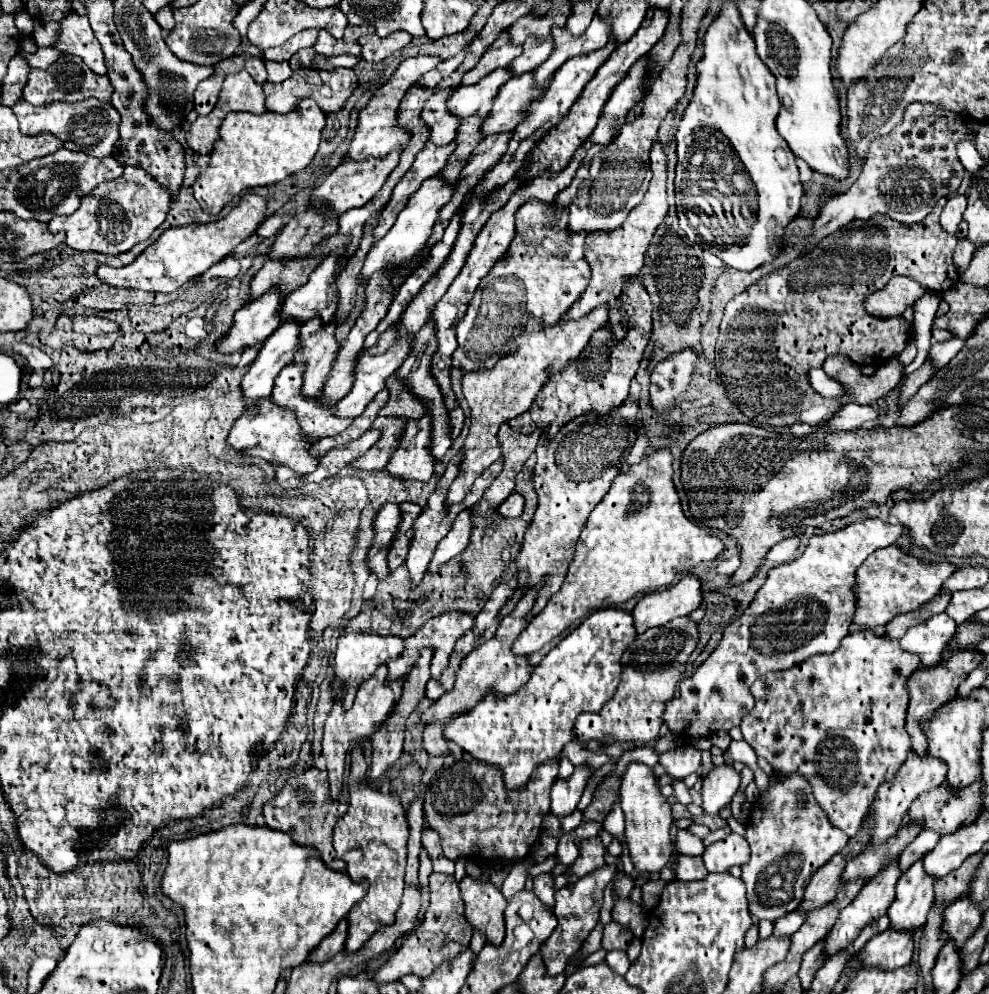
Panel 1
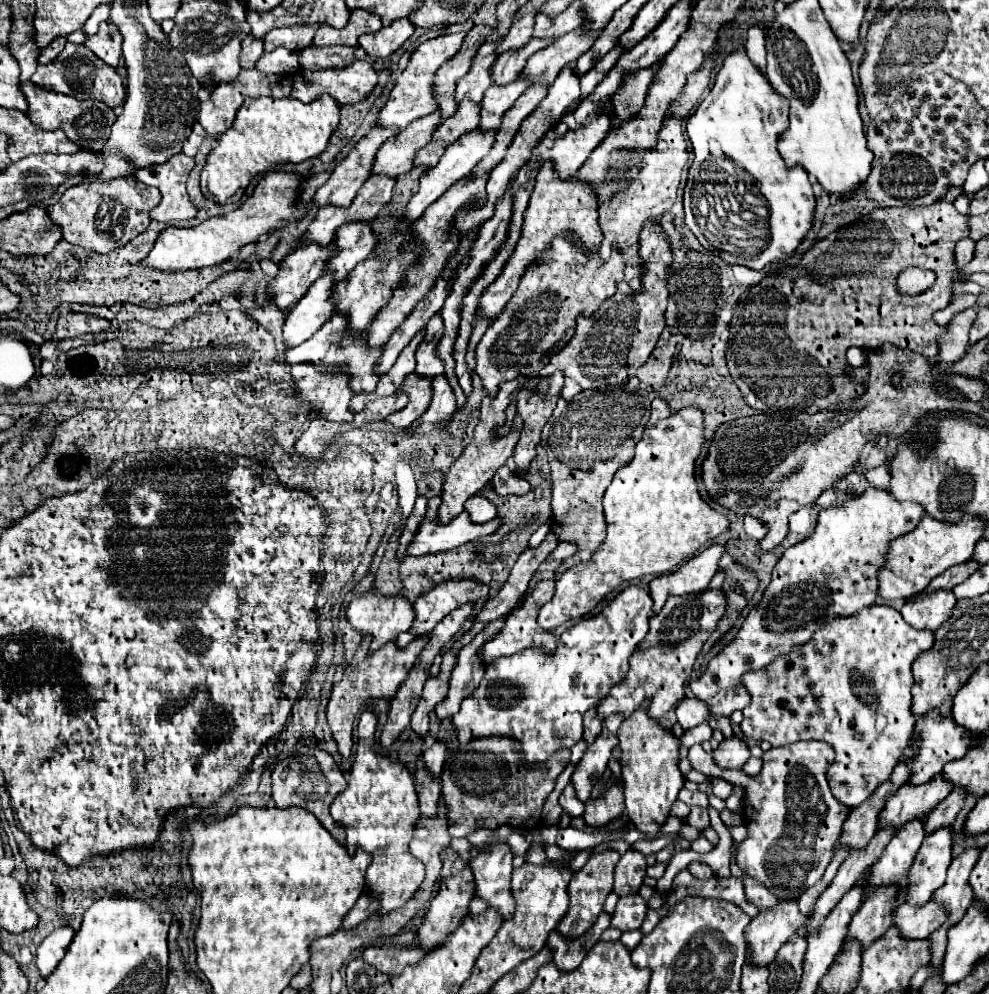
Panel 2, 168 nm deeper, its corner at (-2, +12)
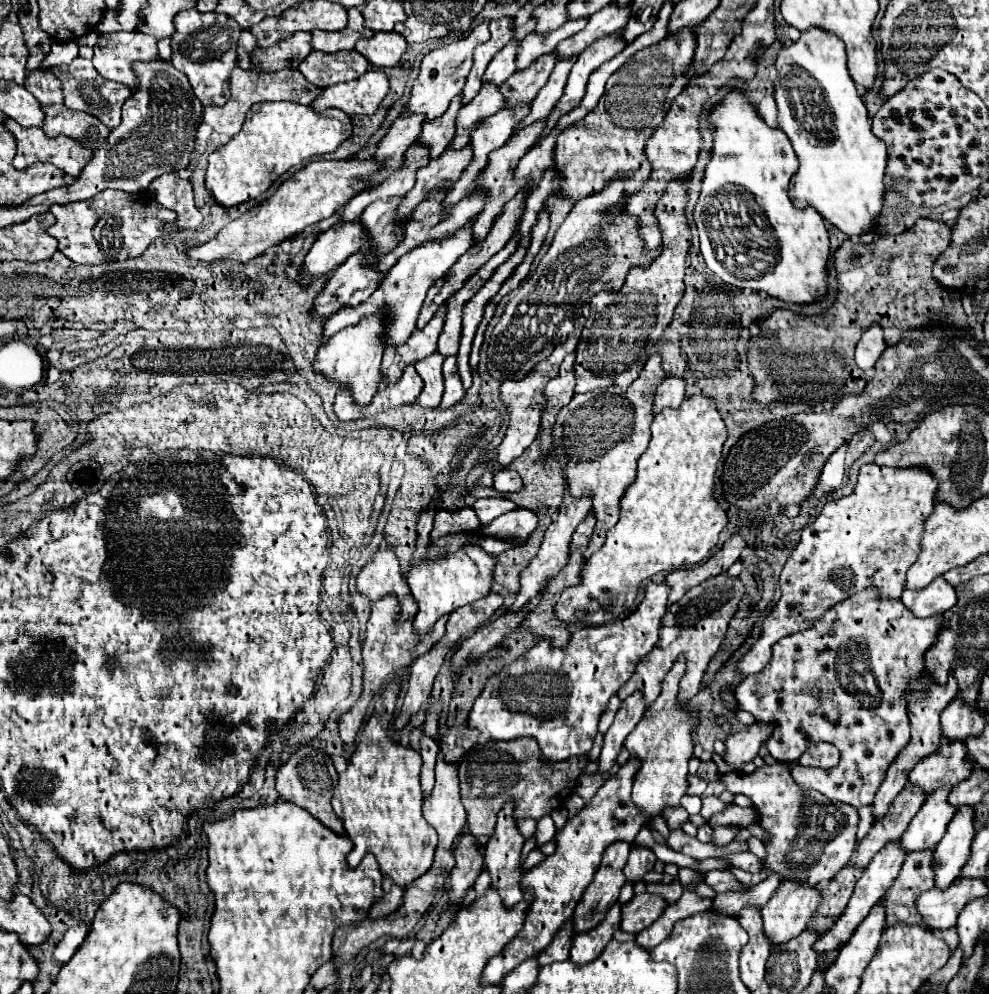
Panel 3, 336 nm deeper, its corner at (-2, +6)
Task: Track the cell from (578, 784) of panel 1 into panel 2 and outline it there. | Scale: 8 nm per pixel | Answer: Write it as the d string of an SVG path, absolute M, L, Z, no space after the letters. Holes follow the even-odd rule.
M612 714L604 720L602 724L602 734L596 738L596 742L592 742L584 754L584 758L578 762L576 772L572 774L572 784L576 788L576 794L582 802L586 802L590 798L590 792L594 790L594 778L602 778L602 774L608 768L608 760L610 754L614 750L614 746L618 744L618 728L622 724L624 716L620 714Z

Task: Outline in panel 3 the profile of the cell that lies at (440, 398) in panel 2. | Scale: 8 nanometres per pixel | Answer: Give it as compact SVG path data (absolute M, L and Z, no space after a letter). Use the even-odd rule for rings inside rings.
M448 356L444 360L444 396L440 402L440 410L448 410L454 404L458 404L464 398L464 388L462 388L462 380L458 376L458 368L456 368L456 356Z

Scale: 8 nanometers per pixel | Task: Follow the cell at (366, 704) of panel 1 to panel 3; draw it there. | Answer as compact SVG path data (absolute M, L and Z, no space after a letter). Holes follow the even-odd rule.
M382 598L380 602L376 602L372 606L372 614L370 614L370 620L366 624L366 634L364 634L364 642L362 642L362 662L364 662L362 694L348 712L338 716L338 730L340 730L340 738L344 744L350 744L354 740L372 696L376 694L376 690L380 690L380 682L384 682L390 674L410 666L418 656L426 654L444 636L446 618L436 622L436 626L432 628L430 634L426 634L424 638L416 638L416 634L412 634L412 622L404 622L404 626L396 626L396 614L398 612L400 612L400 606L396 602L396 598Z

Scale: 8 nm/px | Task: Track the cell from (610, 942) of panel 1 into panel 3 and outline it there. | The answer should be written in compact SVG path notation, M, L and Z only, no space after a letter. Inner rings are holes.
M636 894L630 902L626 902L622 906L622 922L620 922L620 928L624 932L632 932L632 934L638 934L642 932L644 928L652 926L664 912L668 904L664 902L662 896L656 896L656 894Z

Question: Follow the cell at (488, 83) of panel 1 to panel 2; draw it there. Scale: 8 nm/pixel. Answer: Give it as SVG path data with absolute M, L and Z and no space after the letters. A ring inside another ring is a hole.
M532 38L526 46L512 50L512 52L502 52L492 66L492 78L496 84L510 84L520 76L520 68L524 68L524 60L532 56L532 52L538 52L540 48L546 48L552 44L556 38Z

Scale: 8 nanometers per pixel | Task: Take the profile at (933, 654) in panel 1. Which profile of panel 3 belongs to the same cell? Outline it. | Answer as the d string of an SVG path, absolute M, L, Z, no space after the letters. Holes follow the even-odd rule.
M936 578L936 582L928 584L924 590L904 590L902 602L916 618L930 618L956 606L958 596L944 578Z

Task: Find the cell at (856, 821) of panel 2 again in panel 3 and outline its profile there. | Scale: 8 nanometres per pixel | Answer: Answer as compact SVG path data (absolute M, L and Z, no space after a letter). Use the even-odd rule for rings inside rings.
M928 676L918 678L916 682L912 682L912 694L908 694L908 718L910 718L910 728L912 728L912 738L908 742L908 746L896 756L896 762L892 762L892 766L886 772L886 778L882 782L882 786L876 792L876 798L872 802L872 816L874 820L882 820L888 812L888 806L892 804L892 800L900 794L900 790L906 786L908 782L908 772L912 766L916 766L922 758L930 756L932 752L938 750L942 734L940 734L940 710L944 710L944 706L948 706L948 702L956 696L956 680L950 678L946 686L938 686L934 684Z

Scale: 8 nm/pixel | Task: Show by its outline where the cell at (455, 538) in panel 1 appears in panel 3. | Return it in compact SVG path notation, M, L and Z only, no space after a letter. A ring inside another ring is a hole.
M482 498L482 500L476 500L472 508L474 508L478 520L482 524L488 524L494 518L498 518L498 516L518 508L518 506L514 502L510 502L510 500L506 500L506 498Z

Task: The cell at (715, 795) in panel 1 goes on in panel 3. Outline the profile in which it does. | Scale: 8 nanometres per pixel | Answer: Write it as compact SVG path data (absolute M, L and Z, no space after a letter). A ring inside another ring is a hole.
M748 726L744 730L738 730L736 734L730 734L726 738L726 754L724 754L724 762L728 766L732 766L734 770L742 770L744 764L752 762L754 756L758 754L760 744L764 742L764 738L768 738L768 734L772 732L772 726Z

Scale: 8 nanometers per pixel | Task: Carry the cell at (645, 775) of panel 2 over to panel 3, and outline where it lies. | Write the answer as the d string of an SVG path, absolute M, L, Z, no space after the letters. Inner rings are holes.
M678 658L672 670L666 674L662 682L662 692L656 702L644 712L638 726L628 734L624 746L630 756L640 760L640 768L634 776L632 802L646 816L654 818L662 814L666 808L680 806L680 798L686 794L688 782L688 760L692 758L692 730L698 720L696 712L686 712L676 706L676 690L680 682L680 674L684 674L684 658Z

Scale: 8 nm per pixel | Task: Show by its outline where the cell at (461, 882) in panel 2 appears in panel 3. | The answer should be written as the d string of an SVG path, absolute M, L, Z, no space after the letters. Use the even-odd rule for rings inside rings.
M462 832L456 840L456 846L452 852L456 858L456 866L450 872L450 888L448 888L448 898L450 898L452 906L462 902L466 892L470 888L474 888L474 882L484 868L484 860L482 860L478 848L480 846L478 846L476 838L470 836L468 832Z

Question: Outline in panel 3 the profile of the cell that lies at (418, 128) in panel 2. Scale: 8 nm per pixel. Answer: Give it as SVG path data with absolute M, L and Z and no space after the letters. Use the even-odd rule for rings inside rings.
M456 96L440 118L426 120L422 124L422 134L416 138L416 144L428 148L430 160L436 160L446 150L450 138L454 138L454 120L460 108L460 96Z

